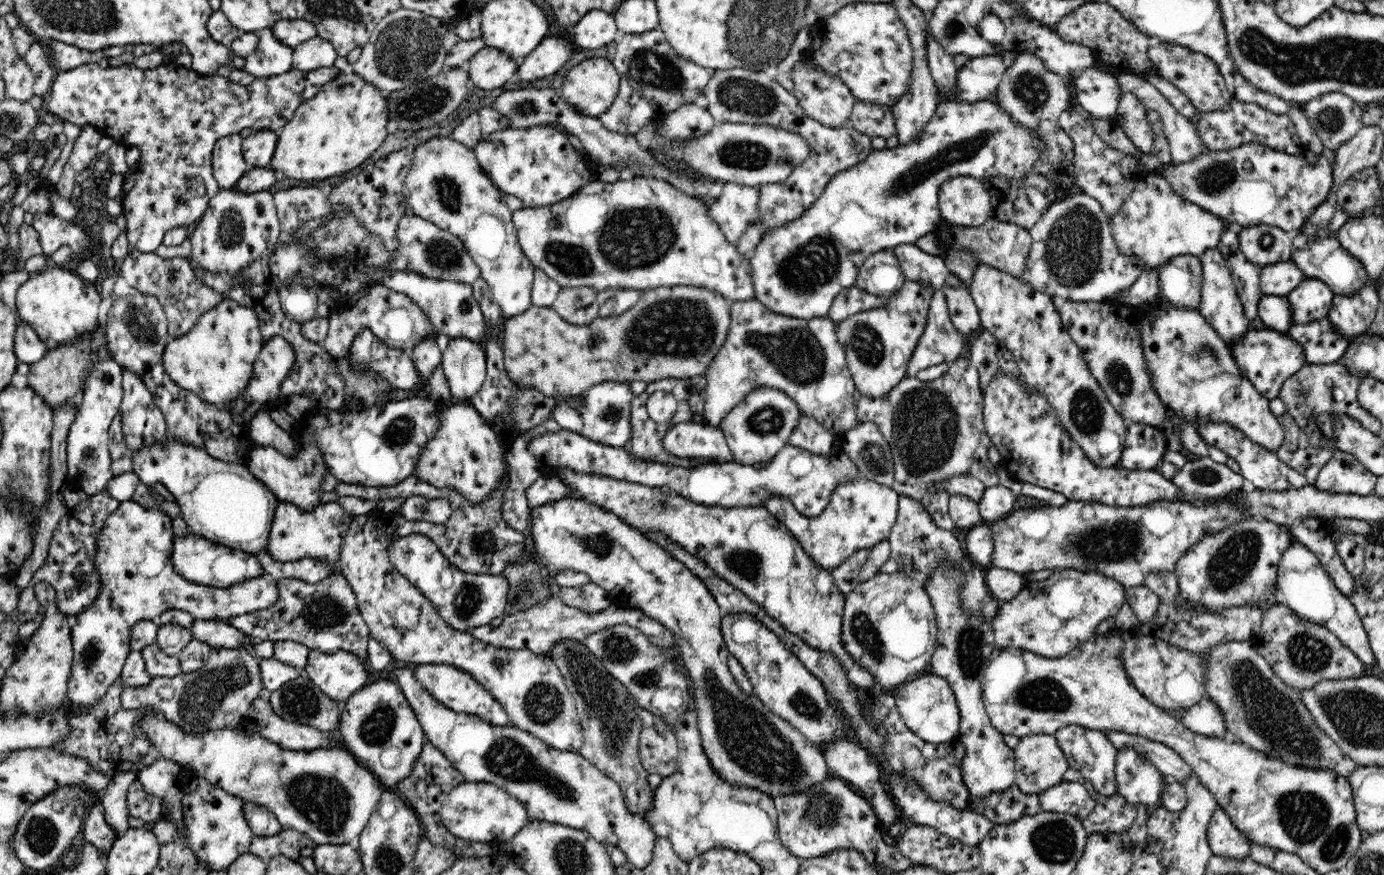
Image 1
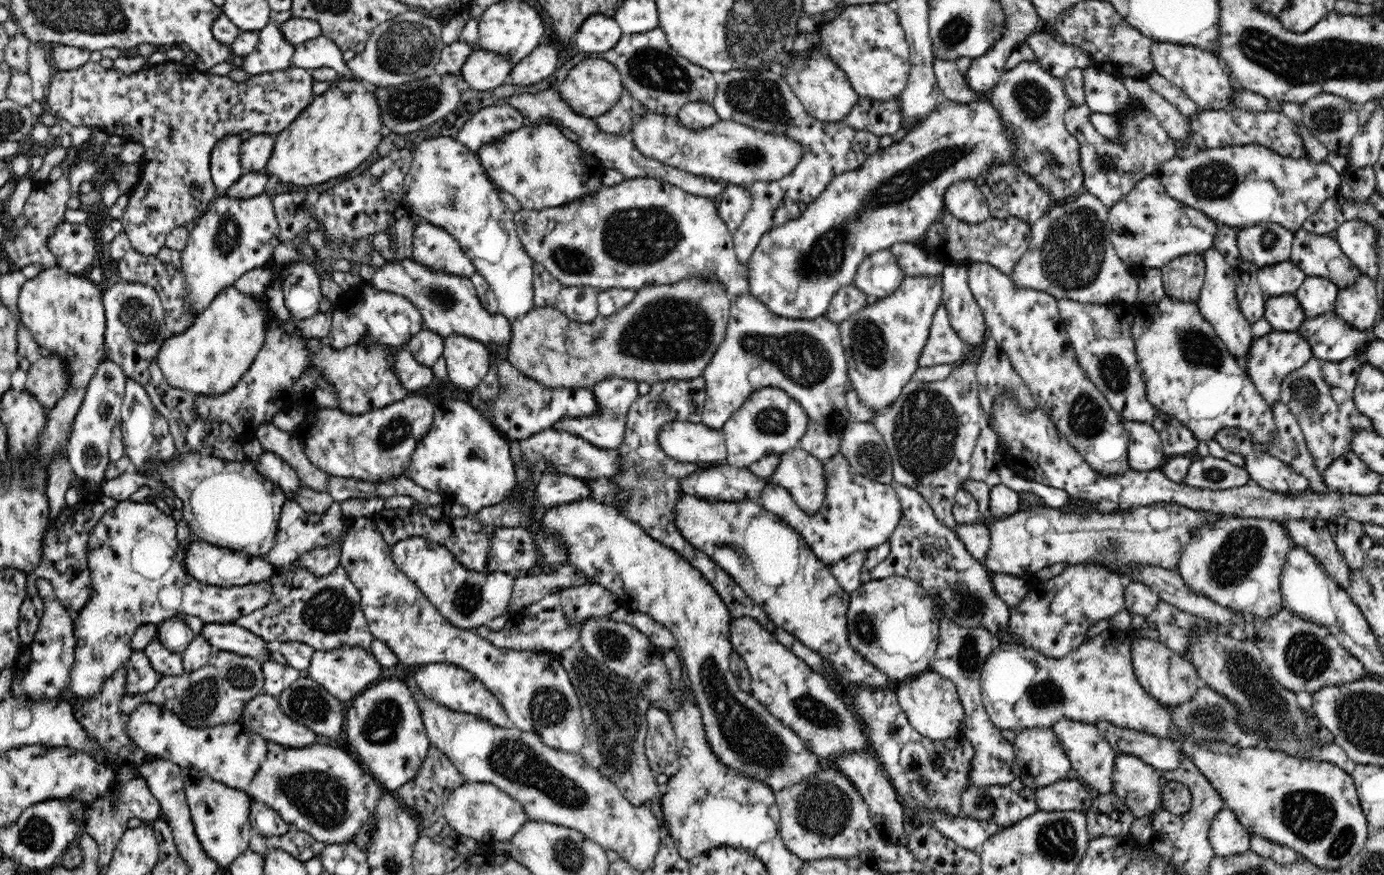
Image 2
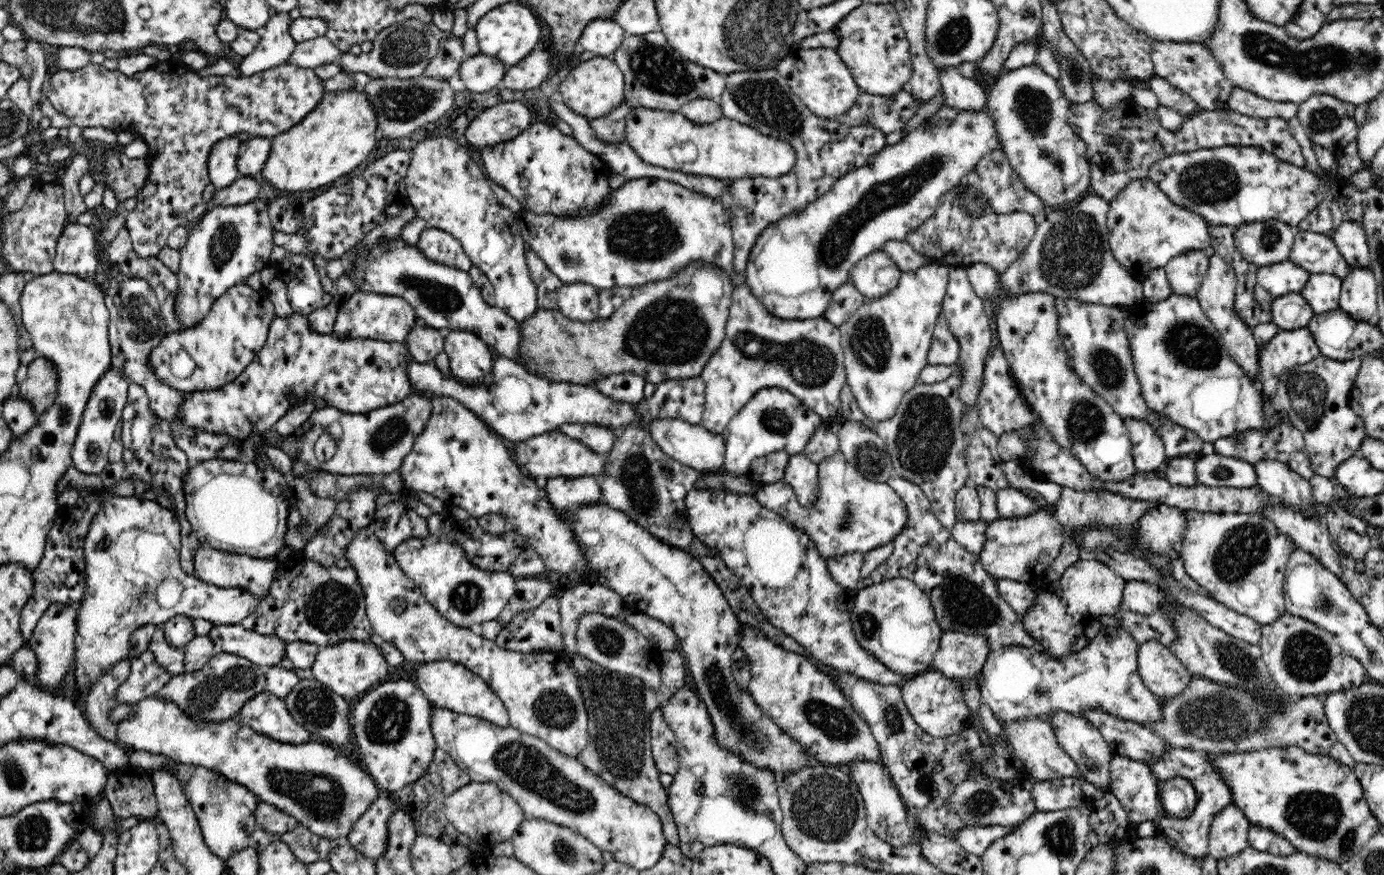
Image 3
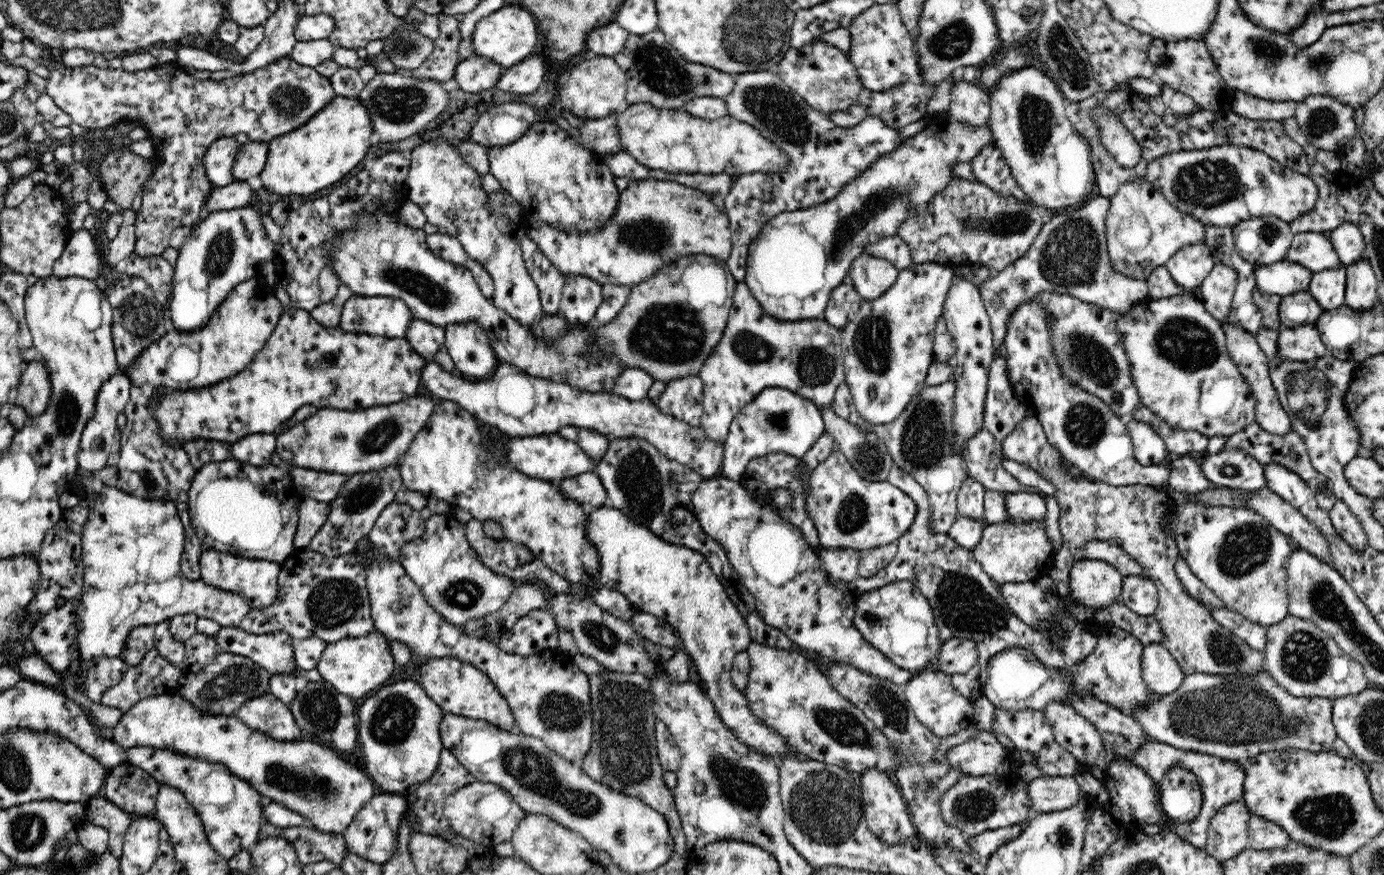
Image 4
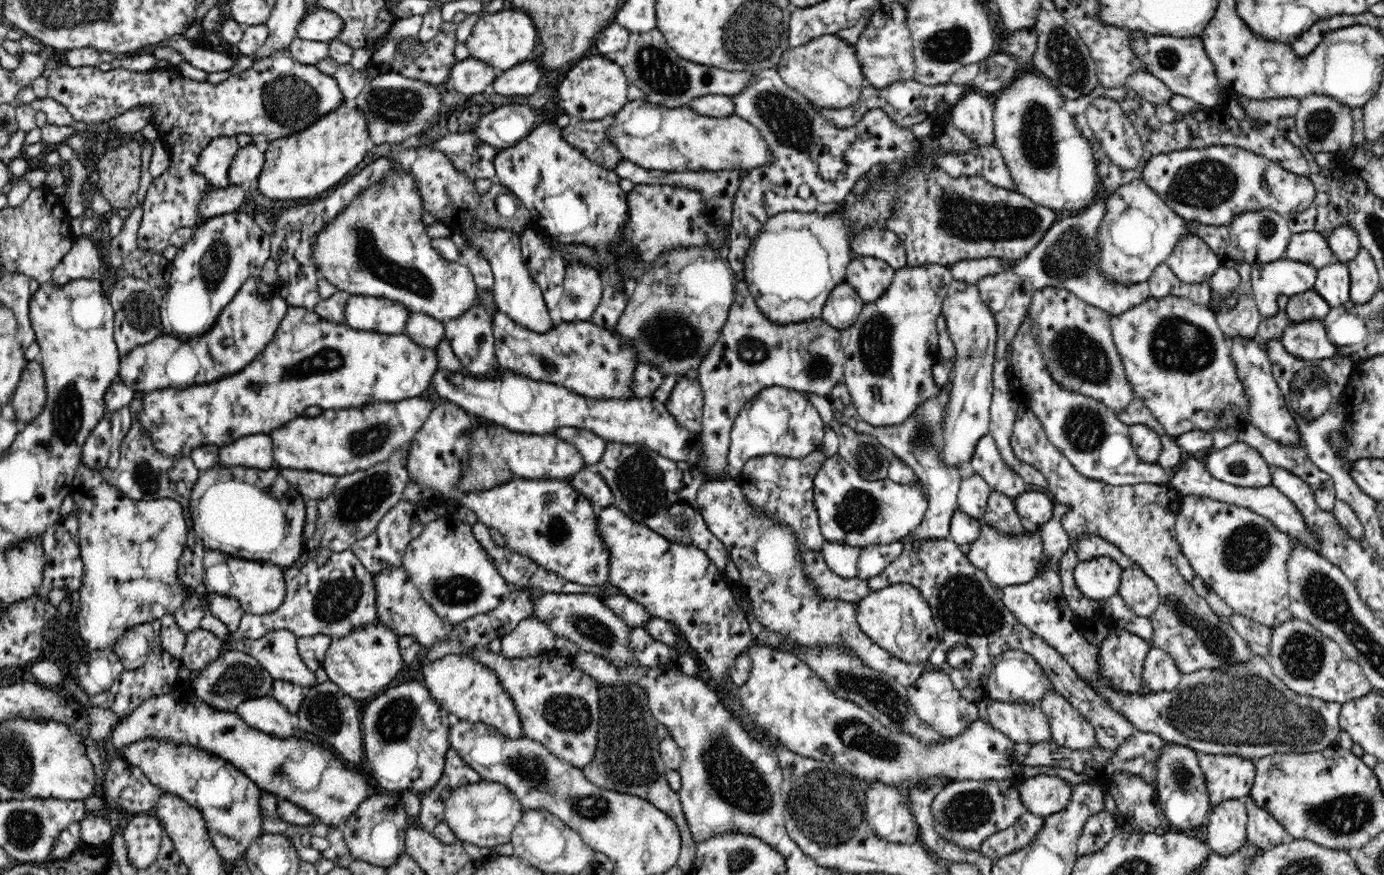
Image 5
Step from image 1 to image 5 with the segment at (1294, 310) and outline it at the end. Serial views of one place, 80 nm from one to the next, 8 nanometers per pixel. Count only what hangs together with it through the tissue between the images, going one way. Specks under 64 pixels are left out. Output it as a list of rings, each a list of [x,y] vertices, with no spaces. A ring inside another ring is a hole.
[[[1336,262],[1318,269],[1313,289],[1330,308],[1342,306],[1350,296],[1350,273],[1347,264]]]

